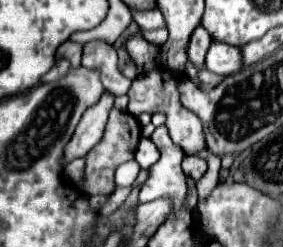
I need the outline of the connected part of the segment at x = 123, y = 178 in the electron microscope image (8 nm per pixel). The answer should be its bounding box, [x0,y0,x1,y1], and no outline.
[116,161,140,187]

